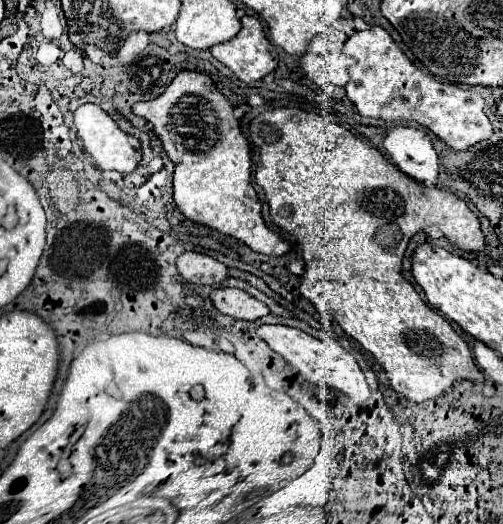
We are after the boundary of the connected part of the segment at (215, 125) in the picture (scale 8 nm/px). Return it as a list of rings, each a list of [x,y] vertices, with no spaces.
[[[180,70],[158,98],[136,102],[132,112],[152,126],[174,162],[174,202],[186,218],[232,236],[254,252],[282,256],[290,250],[290,244],[262,220],[262,206],[250,184],[252,160],[248,142],[232,114],[232,104],[216,90],[210,76],[196,70]]]

